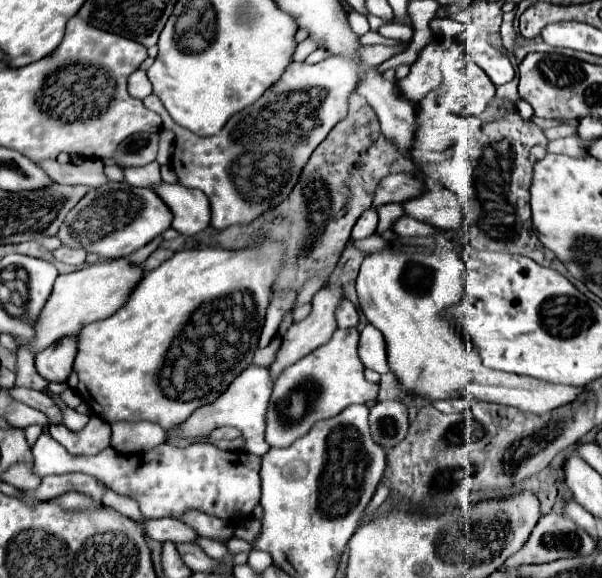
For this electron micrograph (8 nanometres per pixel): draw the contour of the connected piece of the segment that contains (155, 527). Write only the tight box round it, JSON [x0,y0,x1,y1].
[143,519,197,543]

